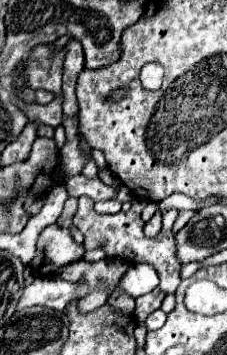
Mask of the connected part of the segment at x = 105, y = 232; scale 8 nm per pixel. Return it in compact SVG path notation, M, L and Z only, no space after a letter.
M90 197L78 198L78 211L74 215L74 225L84 233L84 249L104 249L110 257L122 257L128 263L148 263L154 265L160 277L160 289L164 293L174 293L180 285L180 269L182 263L176 255L176 239L172 233L172 226L178 216L178 210L171 209L162 212L162 231L158 237L146 237L144 235L144 223L142 223L143 200L135 199L128 213L116 213L116 215L98 215L94 211L94 201Z

